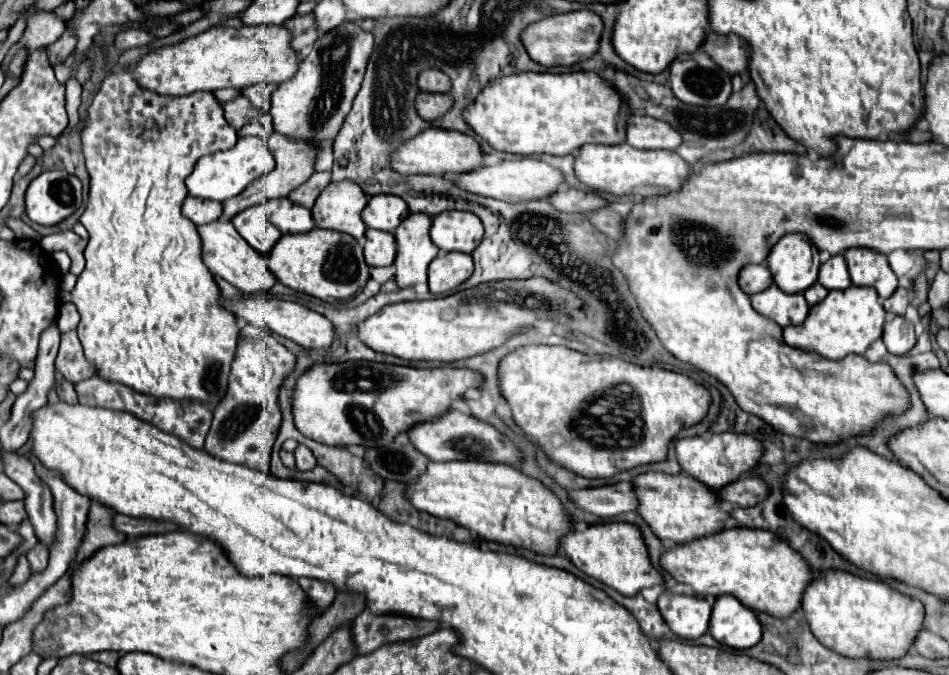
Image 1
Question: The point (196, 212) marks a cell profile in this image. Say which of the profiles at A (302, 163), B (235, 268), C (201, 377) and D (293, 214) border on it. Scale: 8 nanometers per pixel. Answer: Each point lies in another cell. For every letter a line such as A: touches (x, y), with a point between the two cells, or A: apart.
A: touches (222, 210)
B: touches (209, 222)
C: touches (184, 215)
D: apart

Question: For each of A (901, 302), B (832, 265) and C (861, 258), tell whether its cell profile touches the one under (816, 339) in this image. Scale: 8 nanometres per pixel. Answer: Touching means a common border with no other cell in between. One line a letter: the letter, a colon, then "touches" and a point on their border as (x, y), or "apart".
A: touches (883, 308)
B: touches (840, 289)
C: touches (871, 287)

